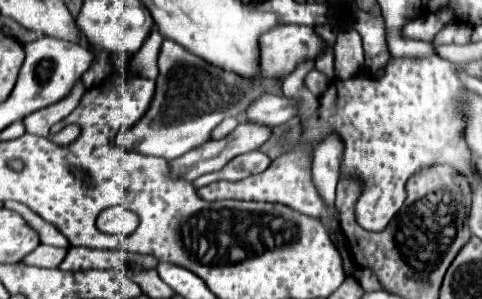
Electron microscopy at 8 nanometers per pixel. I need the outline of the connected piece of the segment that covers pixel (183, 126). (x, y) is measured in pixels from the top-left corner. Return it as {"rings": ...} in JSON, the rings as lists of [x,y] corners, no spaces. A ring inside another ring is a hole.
{"rings":[[[164,40],[158,56],[160,74],[156,78],[154,98],[140,122],[122,130],[114,140],[116,146],[144,156],[160,156],[166,160],[180,158],[192,148],[210,140],[210,132],[228,116],[240,116],[256,98],[280,86],[274,78],[248,80],[238,74],[226,72],[208,64],[206,60],[190,54],[186,48],[172,40]]]}

